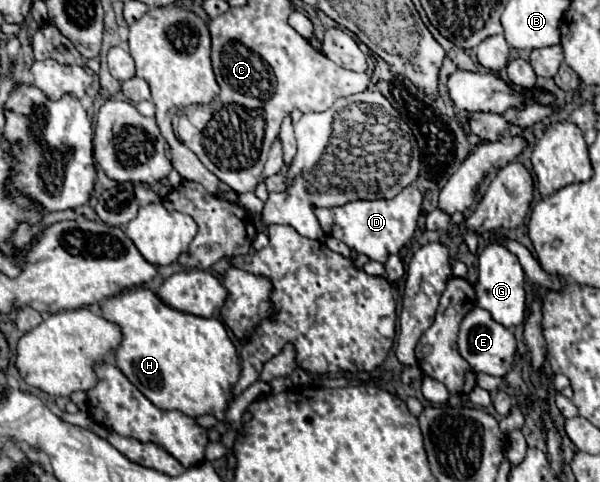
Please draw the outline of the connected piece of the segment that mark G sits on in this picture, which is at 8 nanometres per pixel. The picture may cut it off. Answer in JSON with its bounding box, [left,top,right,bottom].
[476,242,526,326]

